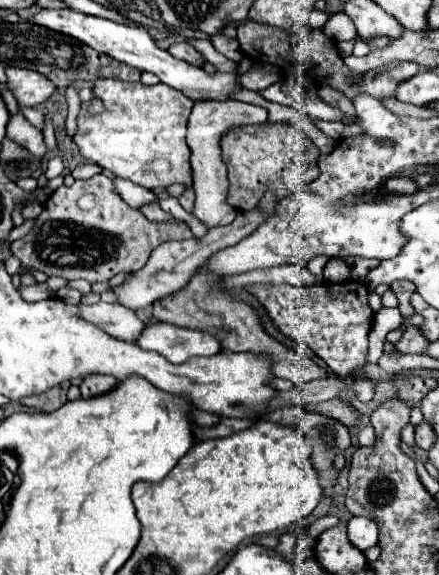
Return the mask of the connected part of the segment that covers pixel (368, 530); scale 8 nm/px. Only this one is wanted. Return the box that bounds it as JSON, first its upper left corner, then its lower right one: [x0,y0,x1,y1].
[348,517,378,551]

